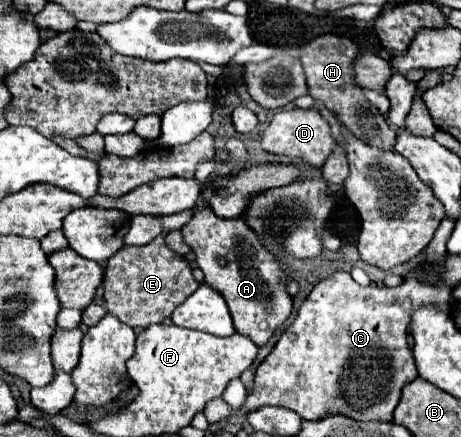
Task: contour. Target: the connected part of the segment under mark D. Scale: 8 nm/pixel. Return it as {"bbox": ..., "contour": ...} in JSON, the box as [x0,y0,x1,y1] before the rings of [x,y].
{"bbox":[262,108,336,170],"contour":[[[316,108],[280,110],[278,114],[274,114],[268,128],[262,132],[262,148],[266,152],[300,160],[302,164],[306,164],[314,170],[324,166],[326,158],[334,152],[334,146],[336,146],[336,140],[332,138],[330,124],[322,118],[322,114]]]}

